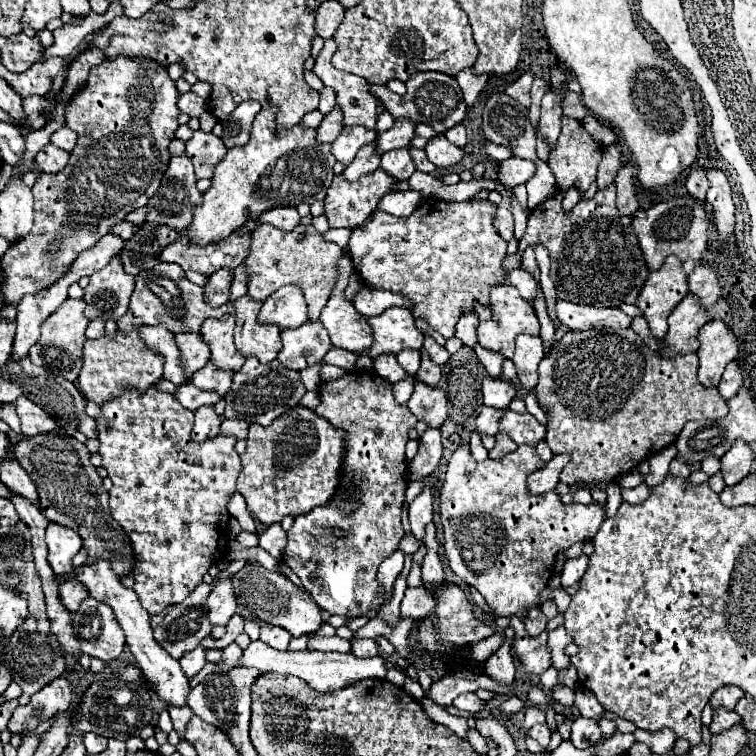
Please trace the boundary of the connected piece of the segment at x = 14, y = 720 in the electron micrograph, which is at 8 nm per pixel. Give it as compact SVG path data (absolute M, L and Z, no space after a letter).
M59 676L57 680L41 688L27 706L17 706L17 710L9 720L9 730L13 734L23 730L35 730L39 724L47 722L49 716L67 710L69 704L71 704L71 686L65 676Z

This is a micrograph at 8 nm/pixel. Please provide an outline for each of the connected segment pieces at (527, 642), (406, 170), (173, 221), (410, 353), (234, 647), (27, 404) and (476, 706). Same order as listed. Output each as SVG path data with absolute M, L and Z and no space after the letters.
M512 616L510 624L514 628L515 652L519 654L519 662L527 672L539 676L551 666L551 650L547 646L547 632L541 632L537 638L525 632L523 621Z
M407 148L385 152L381 156L381 168L397 180L409 180L409 176L415 172L415 164L413 164Z
M187 156L181 158L171 158L169 168L161 180L161 186L157 188L153 200L147 206L147 218L145 222L149 224L165 224L167 228L173 228L175 232L183 234L185 228L189 228L189 220L193 216L193 208L201 204L201 192L197 190L197 180L193 174L193 164Z
M401 350L399 354L397 354L397 360L399 360L399 364L401 364L401 368L405 370L405 372L409 372L411 376L415 376L417 374L417 370L419 370L419 362L421 362L421 354L417 352L417 350Z
M235 642L222 651L223 660L219 664L207 663L193 678L189 678L189 686L191 686L191 688L195 688L195 686L197 686L207 674L211 674L211 672L227 672L227 670L238 665L243 650Z
M19 396L15 400L15 410L21 420L21 432L25 436L37 436L37 434L45 434L45 432L51 432L57 428L55 420L43 408L33 404L25 396Z
M459 694L455 700L453 700L453 706L463 710L463 712L469 712L469 714L479 714L481 708L483 708L483 700L477 698L477 694Z

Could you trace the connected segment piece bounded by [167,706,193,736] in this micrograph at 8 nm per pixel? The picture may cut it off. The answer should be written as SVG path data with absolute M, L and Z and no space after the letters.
M167 706L167 712L169 712L171 720L173 720L175 730L183 736L183 728L187 726L187 720L193 716L193 712L187 706Z

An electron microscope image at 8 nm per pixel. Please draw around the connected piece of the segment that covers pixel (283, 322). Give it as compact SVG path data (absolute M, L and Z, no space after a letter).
M289 284L273 292L273 296L263 302L259 320L277 324L281 330L301 326L307 320L307 304L305 296L301 296L301 288L297 288L297 284Z

